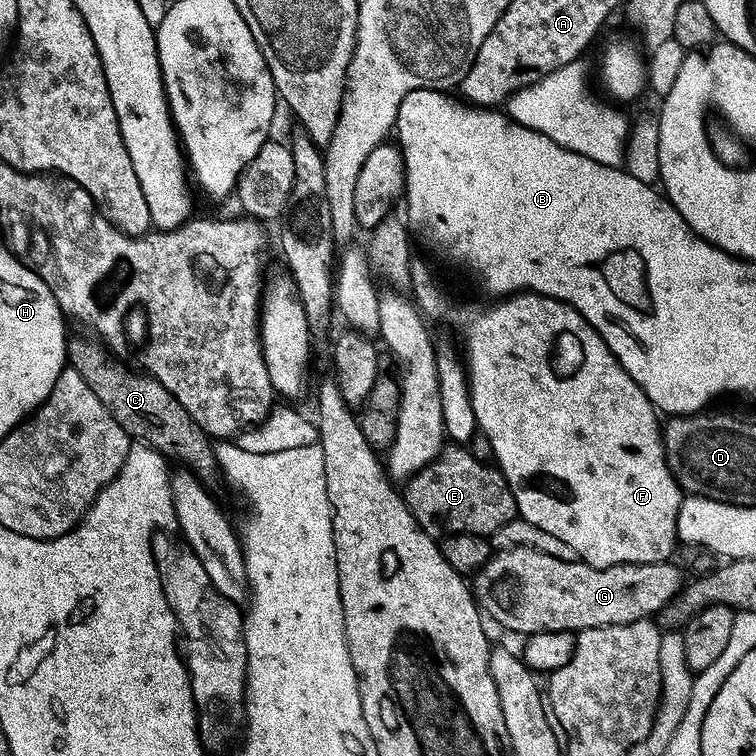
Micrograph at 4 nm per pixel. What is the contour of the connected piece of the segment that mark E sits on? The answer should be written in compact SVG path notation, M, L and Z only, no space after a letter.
M445 446L425 468L406 481L402 495L413 518L427 536L472 535L491 538L506 522L517 519L514 494L499 468L483 464L464 446Z

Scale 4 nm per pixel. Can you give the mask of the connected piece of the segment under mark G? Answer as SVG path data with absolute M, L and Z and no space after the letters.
M511 548L491 555L475 573L474 595L477 605L489 621L497 620L512 632L581 632L587 628L618 626L655 617L680 593L686 577L671 559L656 564L619 564L609 568L591 568L577 558L550 558L533 548Z

